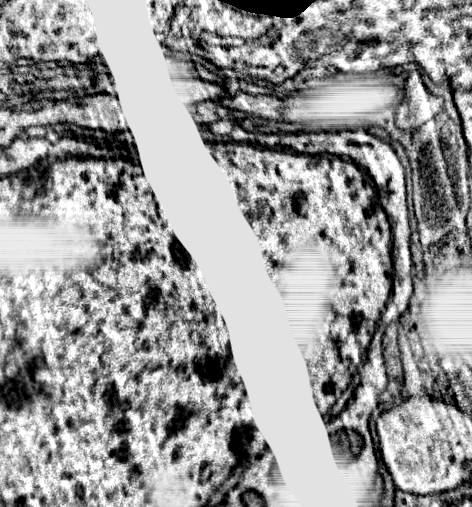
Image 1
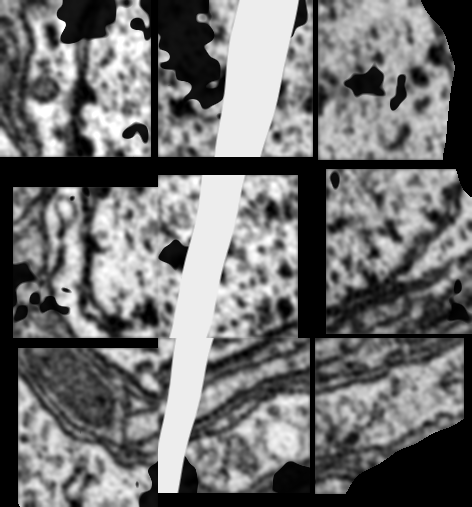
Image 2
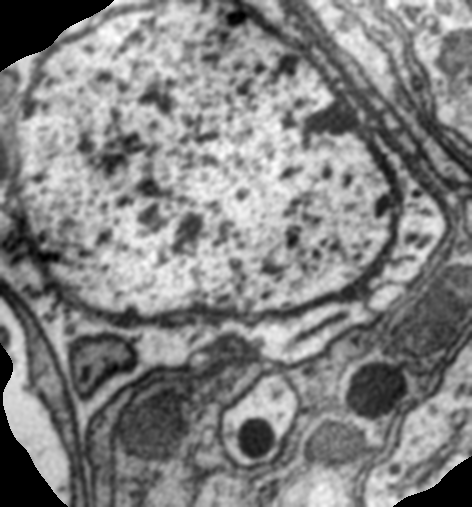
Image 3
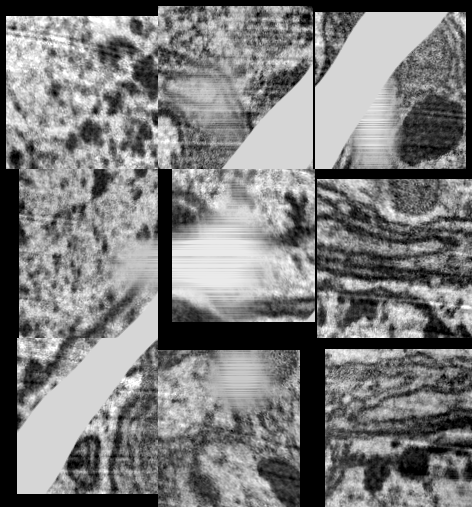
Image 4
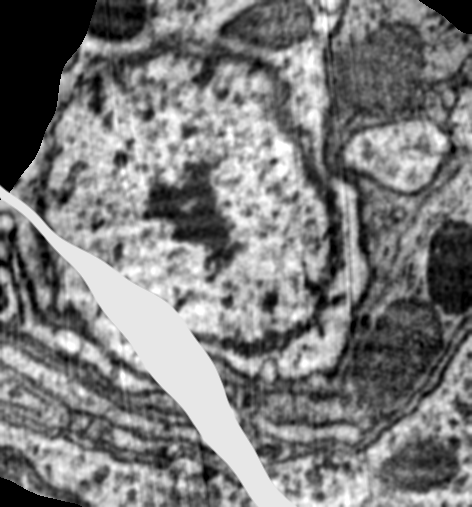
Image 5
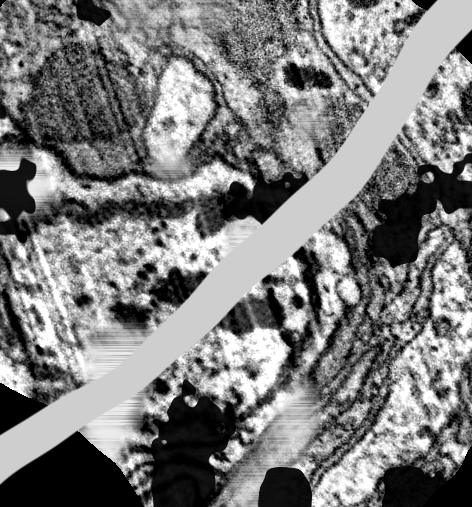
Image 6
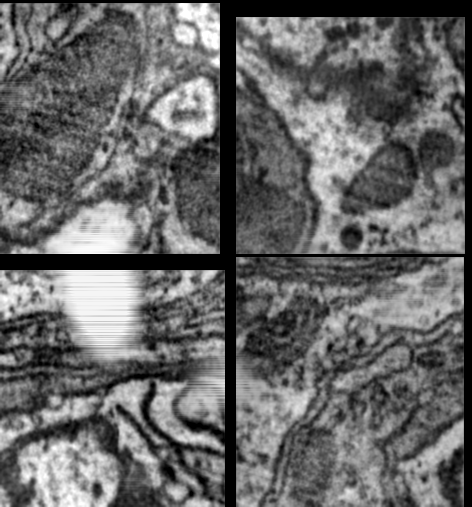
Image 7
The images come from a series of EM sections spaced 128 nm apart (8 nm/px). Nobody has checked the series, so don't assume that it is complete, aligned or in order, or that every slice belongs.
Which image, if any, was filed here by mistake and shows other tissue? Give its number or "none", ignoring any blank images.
none

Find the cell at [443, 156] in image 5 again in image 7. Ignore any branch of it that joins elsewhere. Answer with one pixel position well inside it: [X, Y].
[189, 109]

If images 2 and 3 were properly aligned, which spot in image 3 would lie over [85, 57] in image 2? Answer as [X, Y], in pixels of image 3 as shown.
[151, 336]

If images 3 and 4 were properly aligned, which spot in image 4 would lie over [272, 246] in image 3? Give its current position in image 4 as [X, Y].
[105, 254]

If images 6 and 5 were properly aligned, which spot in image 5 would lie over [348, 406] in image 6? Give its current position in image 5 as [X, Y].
[129, 432]

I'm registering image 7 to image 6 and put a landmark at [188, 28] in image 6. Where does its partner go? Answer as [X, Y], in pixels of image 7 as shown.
[90, 172]

